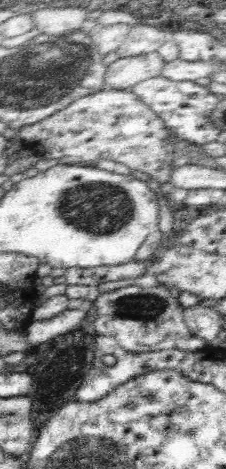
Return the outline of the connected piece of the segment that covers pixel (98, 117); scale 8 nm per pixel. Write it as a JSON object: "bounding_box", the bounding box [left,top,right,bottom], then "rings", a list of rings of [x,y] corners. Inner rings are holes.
{"bounding_box":[18,88,172,183],"rings":[[[105,88],[102,92],[98,92],[96,94],[90,94],[90,96],[86,96],[86,98],[80,98],[80,100],[76,100],[73,105],[70,105],[59,112],[52,114],[52,116],[45,118],[41,122],[24,126],[18,130],[18,138],[24,141],[26,147],[35,151],[35,155],[40,156],[40,158],[56,158],[56,162],[68,164],[77,163],[77,164],[88,164],[88,162],[96,162],[99,158],[102,160],[114,160],[114,162],[120,162],[120,164],[125,164],[131,170],[141,170],[142,172],[146,172],[148,176],[152,176],[159,183],[168,182],[168,178],[170,178],[170,172],[172,172],[172,166],[169,166],[166,162],[172,162],[172,153],[168,151],[169,142],[167,142],[167,137],[171,130],[167,130],[165,127],[165,123],[161,120],[161,118],[156,115],[156,113],[152,112],[152,110],[139,100],[133,92],[127,92],[124,90],[113,90],[109,88]]]}

